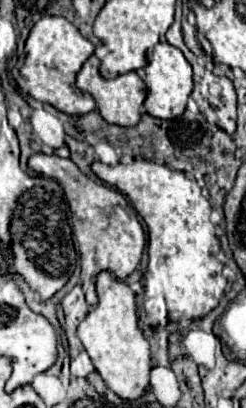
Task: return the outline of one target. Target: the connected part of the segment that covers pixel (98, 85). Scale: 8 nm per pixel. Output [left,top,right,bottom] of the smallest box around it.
[76,55,146,127]

